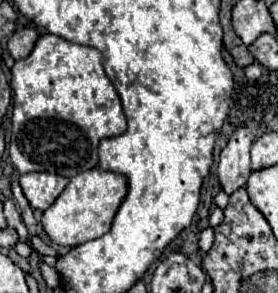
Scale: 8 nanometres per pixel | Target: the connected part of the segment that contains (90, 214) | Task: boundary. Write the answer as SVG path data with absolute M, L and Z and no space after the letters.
M99 168L73 176L59 198L43 212L41 224L51 242L63 246L79 246L109 232L115 212L127 196L127 178L113 172L101 172Z

